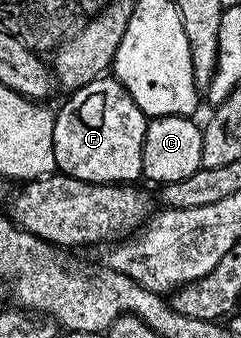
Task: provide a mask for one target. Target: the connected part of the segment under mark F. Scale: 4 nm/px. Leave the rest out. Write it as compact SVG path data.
M101 77L82 85L67 96L68 100L55 112L54 161L56 171L87 183L135 184L143 176L142 141L146 137L149 116L138 109L130 93L115 77Z

